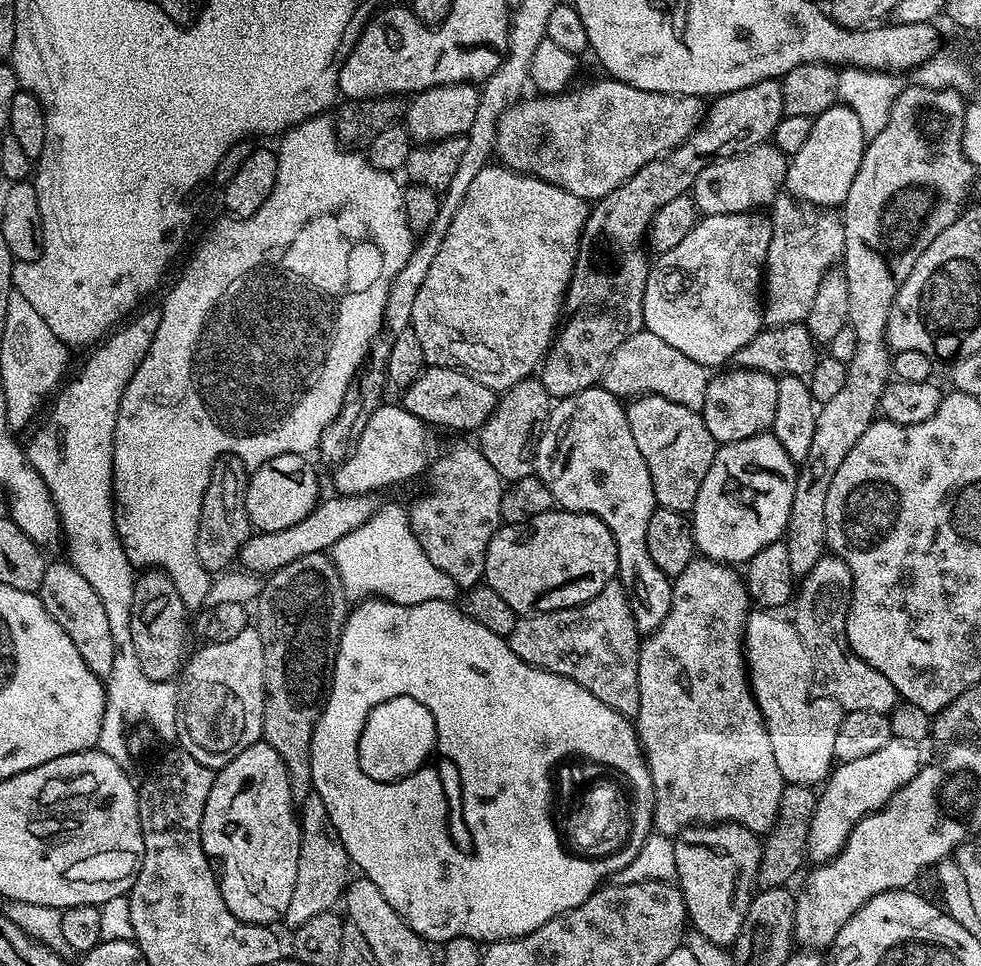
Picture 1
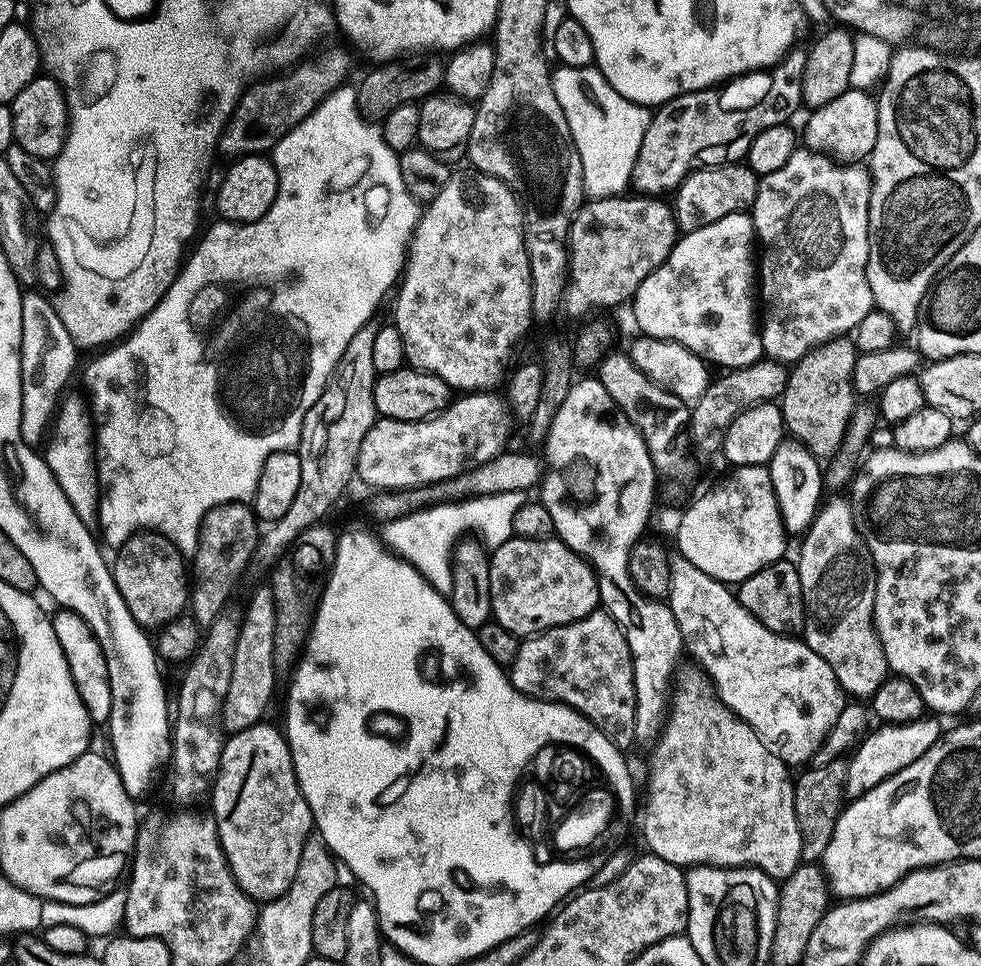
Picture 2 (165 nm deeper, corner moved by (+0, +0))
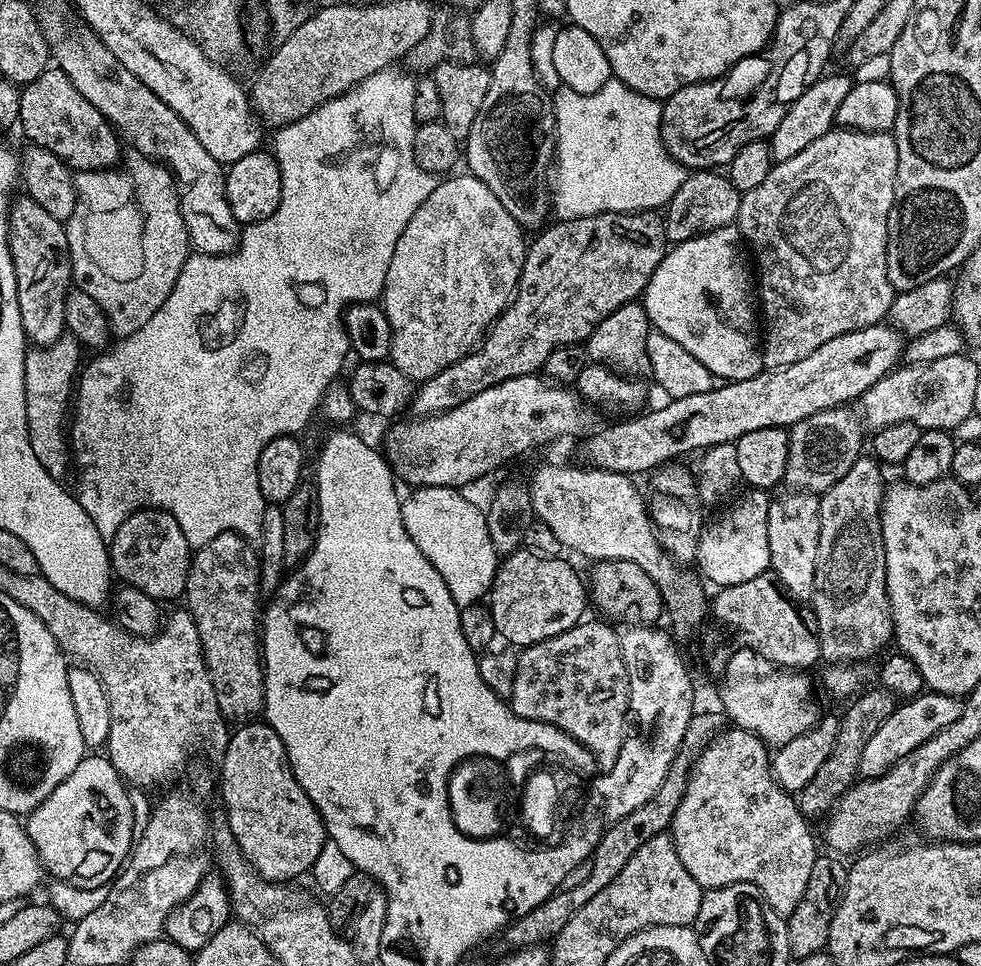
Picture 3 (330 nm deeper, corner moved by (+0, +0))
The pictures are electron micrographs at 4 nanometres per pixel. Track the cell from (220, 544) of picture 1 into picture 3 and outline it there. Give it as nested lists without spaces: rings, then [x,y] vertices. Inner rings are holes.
[[[223,532],[218,534],[218,538],[210,538],[206,546],[192,552],[183,599],[188,600],[186,610],[194,618],[194,626],[198,626],[198,638],[202,638],[202,650],[214,686],[218,710],[232,726],[259,721],[264,711],[264,665],[258,639],[258,608],[256,612],[256,603],[262,599],[257,549],[246,537],[236,532]]]

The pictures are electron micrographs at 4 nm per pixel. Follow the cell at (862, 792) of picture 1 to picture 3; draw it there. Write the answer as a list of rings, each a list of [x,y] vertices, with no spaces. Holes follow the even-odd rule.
[[[925,690],[918,696],[905,699],[897,703],[896,709],[874,730],[874,735],[870,737],[870,742],[866,742],[866,747],[862,749],[862,762],[860,763],[860,776],[881,776],[886,770],[890,770],[910,750],[918,750],[926,738],[934,738],[942,726],[950,726],[950,722],[958,722],[958,718],[964,709],[964,700],[958,696],[947,696],[941,692]]]

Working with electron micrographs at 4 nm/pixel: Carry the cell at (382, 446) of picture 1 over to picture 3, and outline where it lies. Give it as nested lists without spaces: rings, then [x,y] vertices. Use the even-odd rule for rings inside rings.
[[[533,374],[531,376],[519,376],[518,378],[510,378],[506,382],[498,382],[498,386],[490,386],[490,390],[482,390],[482,394],[474,394],[474,398],[466,398],[466,402],[462,402],[462,406],[454,406],[454,410],[449,412],[439,412],[436,416],[426,416],[423,418],[408,418],[405,424],[396,424],[388,432],[388,437],[384,440],[383,455],[392,466],[392,471],[401,481],[402,479],[408,483],[408,486],[417,488],[433,488],[434,486],[442,486],[443,488],[463,489],[463,484],[472,484],[475,480],[483,478],[487,472],[492,472],[495,468],[503,466],[507,460],[512,460],[515,456],[520,456],[523,452],[528,452],[531,448],[540,448],[543,444],[548,444],[551,440],[560,440],[563,436],[576,436],[575,438],[583,438],[597,431],[596,424],[597,409],[589,404],[586,400],[580,399],[580,393],[568,386],[561,386],[555,382],[549,382],[543,375]]]

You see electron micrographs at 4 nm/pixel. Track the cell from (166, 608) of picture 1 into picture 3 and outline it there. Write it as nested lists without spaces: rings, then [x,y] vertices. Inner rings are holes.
[[[139,508],[122,526],[110,542],[112,571],[125,585],[150,594],[158,602],[180,600],[188,581],[188,567],[192,564],[192,552],[182,534],[182,526],[174,522],[170,513],[160,508]]]

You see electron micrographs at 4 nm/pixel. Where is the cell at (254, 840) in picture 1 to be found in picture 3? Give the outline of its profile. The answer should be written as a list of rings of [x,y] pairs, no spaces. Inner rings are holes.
[[[266,722],[239,725],[229,735],[222,759],[224,769],[220,772],[218,796],[220,792],[224,808],[228,811],[226,826],[234,834],[248,864],[258,876],[271,880],[273,884],[287,885],[296,882],[292,880],[298,879],[303,872],[311,873],[326,841],[324,820],[314,802],[310,802],[306,790],[302,790],[298,778],[294,778],[294,770],[288,761],[286,746],[282,746],[282,738],[278,738],[278,734]]]

